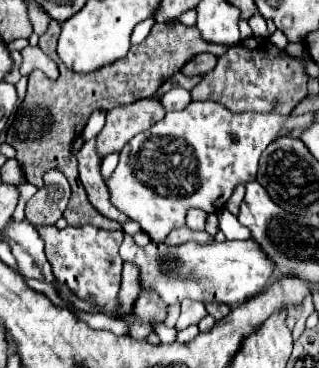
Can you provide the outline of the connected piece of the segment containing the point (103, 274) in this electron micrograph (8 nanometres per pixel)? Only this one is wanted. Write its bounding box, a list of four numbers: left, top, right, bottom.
[39,226,123,318]

